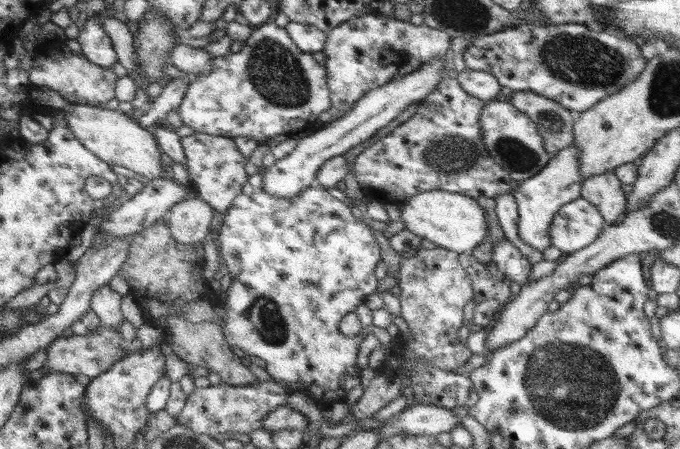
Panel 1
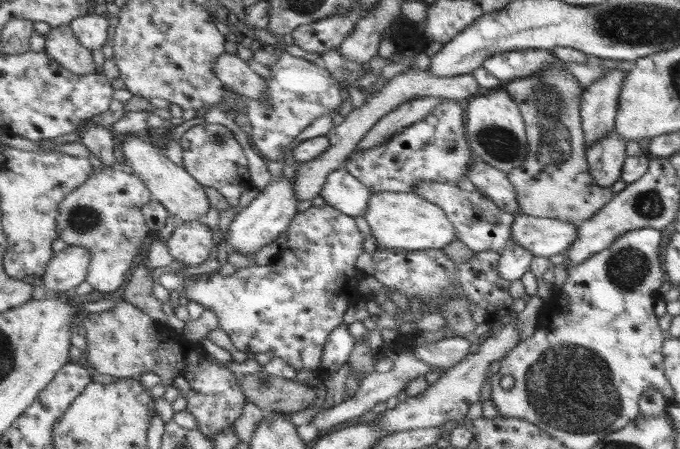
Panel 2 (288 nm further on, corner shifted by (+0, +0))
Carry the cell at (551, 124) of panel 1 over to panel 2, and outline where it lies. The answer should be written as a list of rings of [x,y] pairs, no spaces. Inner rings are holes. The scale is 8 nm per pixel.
[[[547,70],[543,76],[509,80],[505,92],[517,104],[527,134],[527,158],[521,168],[507,174],[517,192],[521,214],[537,218],[555,218],[573,224],[589,220],[601,206],[605,206],[613,192],[597,188],[589,176],[583,154],[583,132],[579,104],[583,90],[573,76],[559,70]]]

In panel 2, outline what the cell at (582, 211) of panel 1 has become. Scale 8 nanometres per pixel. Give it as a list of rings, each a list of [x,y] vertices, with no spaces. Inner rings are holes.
[[[519,214],[513,218],[511,238],[525,246],[533,256],[551,258],[555,254],[565,254],[573,246],[577,240],[577,224]]]

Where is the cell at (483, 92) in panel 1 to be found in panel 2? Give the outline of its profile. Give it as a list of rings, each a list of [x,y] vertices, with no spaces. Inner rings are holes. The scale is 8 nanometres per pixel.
[[[407,70],[405,74],[401,76],[393,76],[387,80],[387,84],[375,92],[375,96],[367,98],[363,102],[363,106],[351,110],[345,120],[337,126],[333,126],[325,136],[327,136],[327,142],[329,142],[329,148],[325,148],[325,156],[319,156],[317,160],[309,160],[309,162],[303,162],[299,172],[297,174],[297,198],[299,200],[311,200],[315,196],[319,196],[323,190],[325,190],[325,180],[331,172],[335,170],[341,170],[347,162],[347,156],[353,152],[355,144],[359,144],[359,140],[367,134],[367,130],[377,122],[381,120],[385,114],[389,114],[391,110],[395,110],[401,102],[405,100],[413,100],[413,98],[439,98],[439,100],[455,100],[455,102],[463,102],[469,100],[469,98],[475,98],[475,94],[479,92],[479,86],[477,82],[473,80],[471,74],[461,74],[461,76],[443,76],[443,78],[431,78],[427,76],[427,72],[421,72],[421,70]]]

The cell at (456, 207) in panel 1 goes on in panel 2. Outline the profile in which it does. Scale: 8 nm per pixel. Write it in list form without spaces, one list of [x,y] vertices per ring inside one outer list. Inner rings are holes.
[[[375,192],[367,204],[369,208],[363,218],[369,224],[371,236],[375,236],[379,248],[393,252],[425,252],[443,250],[455,240],[453,222],[445,216],[443,208],[415,192]]]

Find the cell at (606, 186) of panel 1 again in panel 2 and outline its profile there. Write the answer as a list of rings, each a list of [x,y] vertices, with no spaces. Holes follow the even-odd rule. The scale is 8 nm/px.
[[[613,132],[605,136],[605,140],[589,146],[585,152],[585,162],[589,168],[587,172],[597,188],[609,190],[617,180],[621,180],[621,166],[625,158],[625,144]]]

